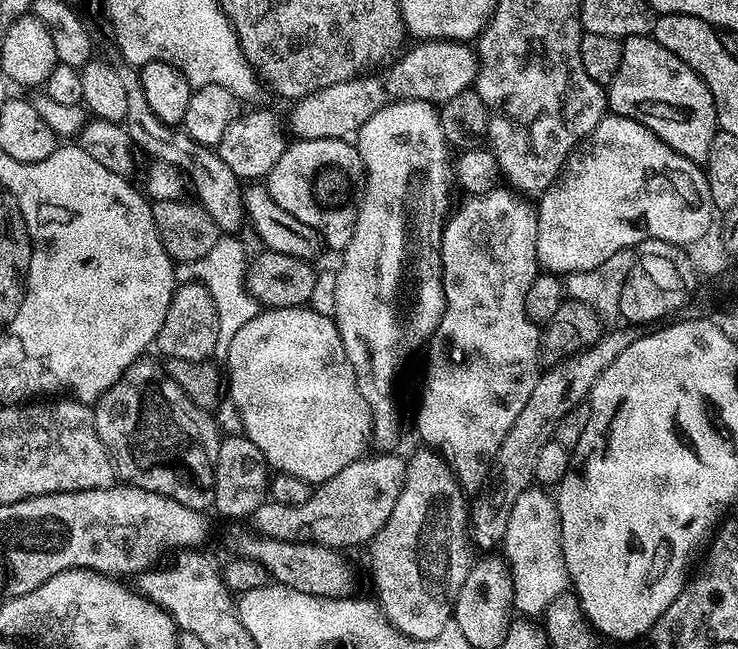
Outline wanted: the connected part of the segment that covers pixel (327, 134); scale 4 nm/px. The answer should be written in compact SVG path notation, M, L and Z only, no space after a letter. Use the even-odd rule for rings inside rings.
M358 76L341 83L332 83L328 87L299 97L290 114L292 136L301 140L317 140L318 138L345 139L351 137L383 107L386 97L381 82L376 78Z

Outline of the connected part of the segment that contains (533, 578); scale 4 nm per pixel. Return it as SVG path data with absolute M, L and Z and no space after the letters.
M531 486L520 493L517 501L509 510L509 518L506 522L506 532L502 541L503 559L508 561L508 567L512 570L512 603L515 611L520 612L521 617L539 617L558 598L558 594L569 591L570 577L566 570L566 562L562 554L562 534L560 533L560 511L556 509L556 501L548 496L543 487Z

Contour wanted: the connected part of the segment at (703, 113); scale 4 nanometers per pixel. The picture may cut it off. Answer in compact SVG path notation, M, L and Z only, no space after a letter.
M651 35L626 36L611 76L612 85L606 88L606 104L615 115L636 119L674 151L698 165L707 164L710 142L718 130L716 99L690 65L670 54L670 50Z

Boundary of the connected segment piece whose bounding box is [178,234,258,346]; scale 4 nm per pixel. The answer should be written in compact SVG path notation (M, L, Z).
M232 234L221 235L218 242L214 242L210 254L206 258L198 258L192 264L180 264L178 276L181 281L196 281L205 284L214 298L214 306L218 310L218 345L226 346L234 338L234 334L250 318L254 318L258 311L258 303L249 295L245 288L246 261L244 262L244 248L236 241Z

